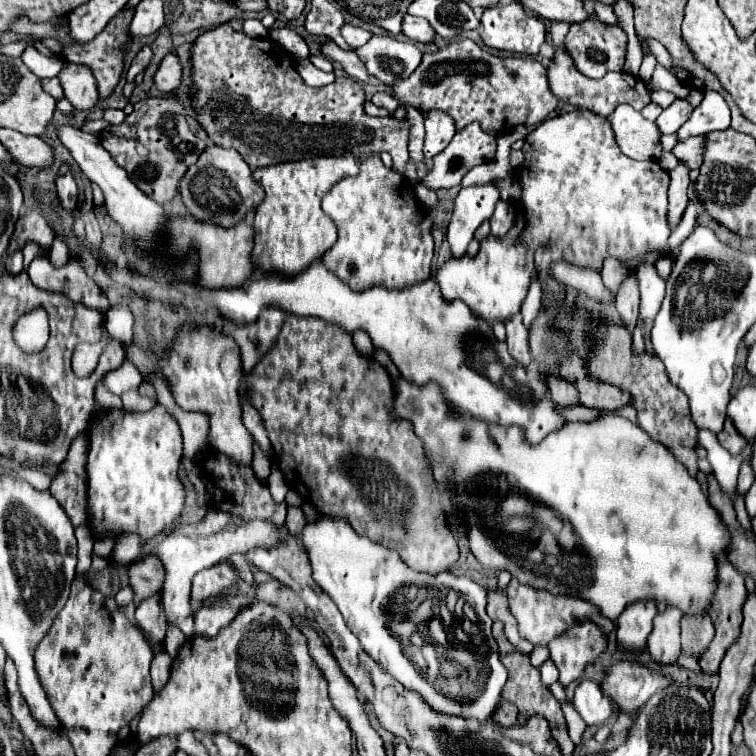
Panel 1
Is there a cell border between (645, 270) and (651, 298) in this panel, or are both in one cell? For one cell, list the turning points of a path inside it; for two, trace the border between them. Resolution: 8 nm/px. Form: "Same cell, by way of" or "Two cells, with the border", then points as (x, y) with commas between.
Same cell, by way of (653, 291)

